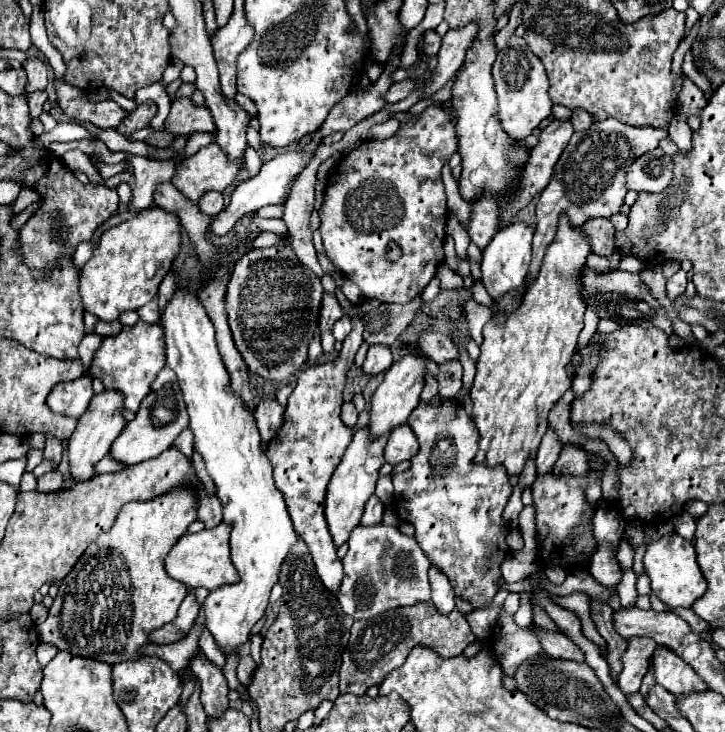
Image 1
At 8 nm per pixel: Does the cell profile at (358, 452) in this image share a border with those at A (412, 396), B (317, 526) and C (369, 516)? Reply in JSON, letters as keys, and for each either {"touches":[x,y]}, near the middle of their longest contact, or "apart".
{"A":{"touches":[375,437]},"B":{"touches":[326,490]},"C":{"touches":[364,508]}}

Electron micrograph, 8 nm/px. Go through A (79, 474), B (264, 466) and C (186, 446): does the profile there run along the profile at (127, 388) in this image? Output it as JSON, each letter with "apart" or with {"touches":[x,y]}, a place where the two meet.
{"A":{"touches":[119,392]},"B":{"touches":[165,342]},"C":"apart"}

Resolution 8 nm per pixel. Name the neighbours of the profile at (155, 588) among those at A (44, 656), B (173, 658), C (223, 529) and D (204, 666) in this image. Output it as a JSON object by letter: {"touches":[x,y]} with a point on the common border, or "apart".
{"A":{"touches":[50,644]},"B":{"touches":[141,647]},"C":{"touches":[165,567]},"D":"apart"}

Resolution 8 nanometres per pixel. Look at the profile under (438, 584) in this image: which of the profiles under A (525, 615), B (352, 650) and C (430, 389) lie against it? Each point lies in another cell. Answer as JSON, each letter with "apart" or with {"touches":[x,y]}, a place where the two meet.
{"A":"apart","B":{"touches":[440,612]},"C":"apart"}

